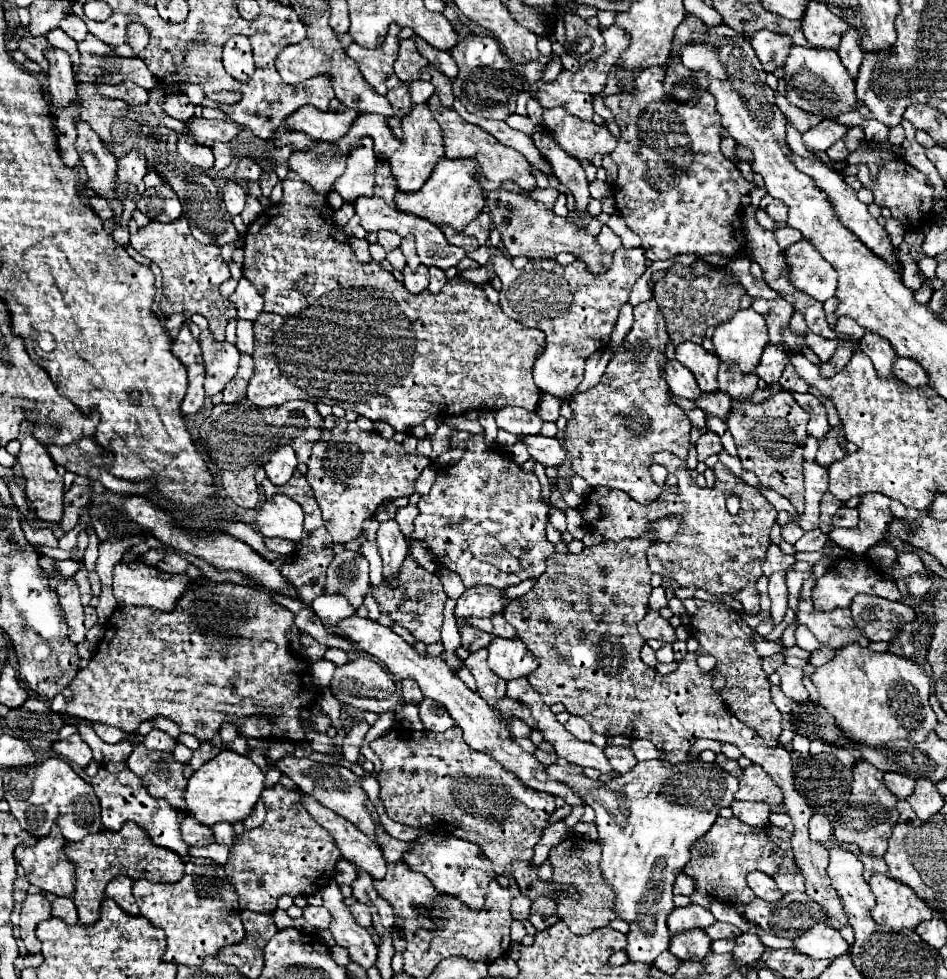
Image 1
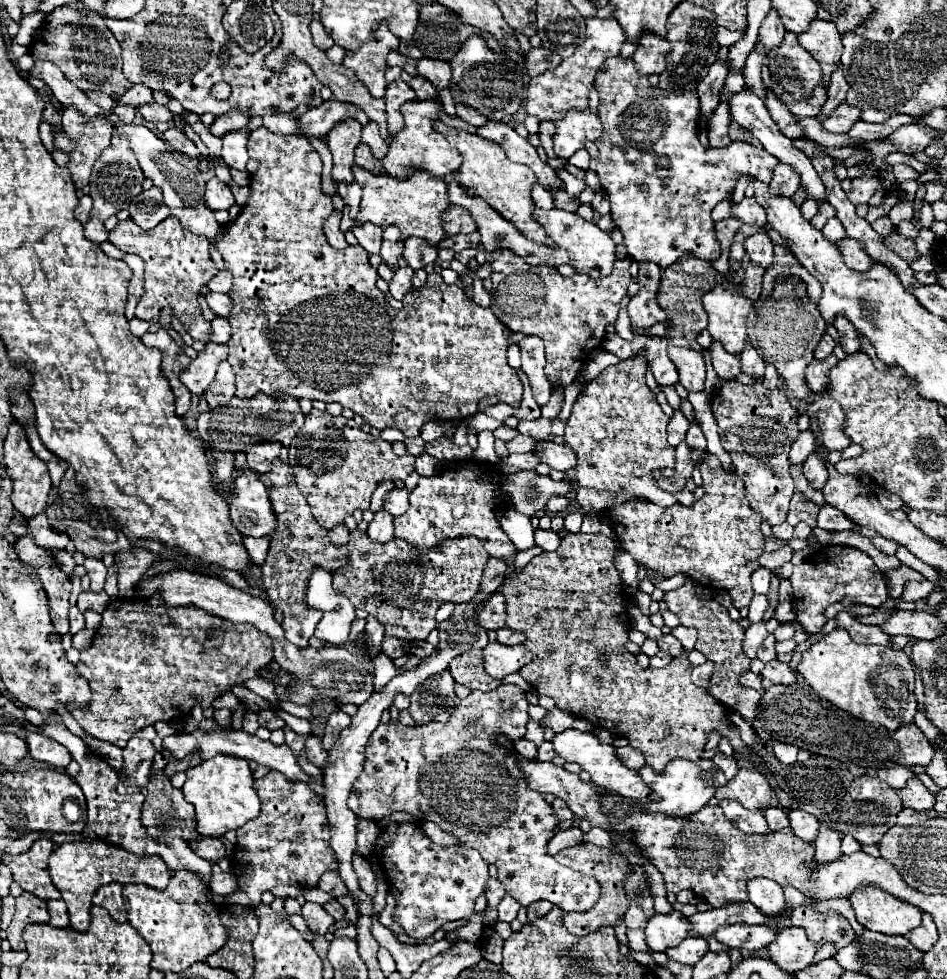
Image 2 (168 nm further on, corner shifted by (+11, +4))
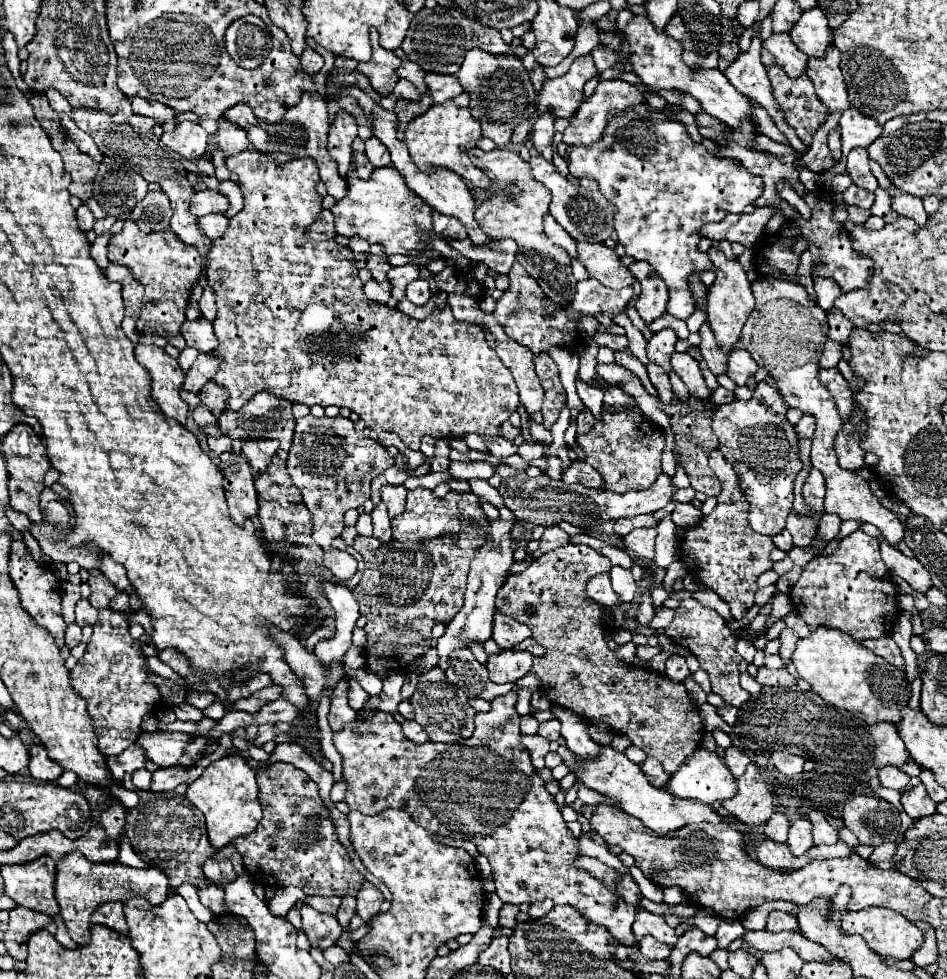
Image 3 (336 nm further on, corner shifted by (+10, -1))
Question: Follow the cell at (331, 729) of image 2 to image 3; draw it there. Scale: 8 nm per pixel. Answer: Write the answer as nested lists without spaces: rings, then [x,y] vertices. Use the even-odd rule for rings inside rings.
[[[343,679],[339,681],[337,689],[333,689],[331,695],[331,711],[329,711],[329,725],[333,731],[341,731],[341,727],[357,717],[357,711],[353,711],[347,703],[347,691],[349,683]]]

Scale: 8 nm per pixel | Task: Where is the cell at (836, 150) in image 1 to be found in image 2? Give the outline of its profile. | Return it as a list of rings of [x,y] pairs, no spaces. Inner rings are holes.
[[[892,116],[882,124],[868,124],[858,120],[858,124],[854,124],[854,128],[850,128],[850,132],[846,132],[852,140],[862,140],[862,142],[872,142],[872,140],[880,140],[890,136],[898,126],[902,124],[910,124],[912,118],[910,116]]]

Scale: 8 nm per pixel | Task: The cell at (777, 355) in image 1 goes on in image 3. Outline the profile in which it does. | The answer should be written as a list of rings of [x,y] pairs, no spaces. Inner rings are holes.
[[[735,347],[735,349],[729,353],[727,375],[729,375],[731,379],[735,379],[737,383],[741,381],[739,385],[745,385],[745,383],[749,381],[749,377],[755,375],[755,371],[757,371],[757,363],[753,361],[753,357],[751,357],[747,351]]]

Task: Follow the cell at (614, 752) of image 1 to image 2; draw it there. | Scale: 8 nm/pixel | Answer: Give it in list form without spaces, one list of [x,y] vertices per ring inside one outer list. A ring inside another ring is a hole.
[[[632,746],[616,748],[616,756],[622,760],[622,764],[626,764],[626,766],[632,768],[632,770],[638,770],[638,768],[642,768],[642,766],[646,764],[642,752],[638,752],[638,750],[632,748]]]

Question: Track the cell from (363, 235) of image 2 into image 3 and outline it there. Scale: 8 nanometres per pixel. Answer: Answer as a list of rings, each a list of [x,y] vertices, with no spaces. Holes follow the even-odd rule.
[[[351,237],[351,239],[349,239],[349,245],[347,245],[347,247],[351,249],[351,253],[353,253],[353,257],[355,257],[357,265],[359,265],[359,267],[363,267],[363,265],[365,265],[365,261],[367,261],[369,243],[367,243],[367,241],[363,241],[361,237]]]

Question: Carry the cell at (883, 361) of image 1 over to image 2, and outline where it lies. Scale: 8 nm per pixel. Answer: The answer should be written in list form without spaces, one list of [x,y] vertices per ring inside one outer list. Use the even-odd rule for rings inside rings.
[[[838,316],[834,320],[834,328],[838,330],[840,336],[840,346],[844,348],[846,354],[854,354],[860,350],[860,338],[856,328],[850,324],[850,320],[846,320],[846,316]]]

